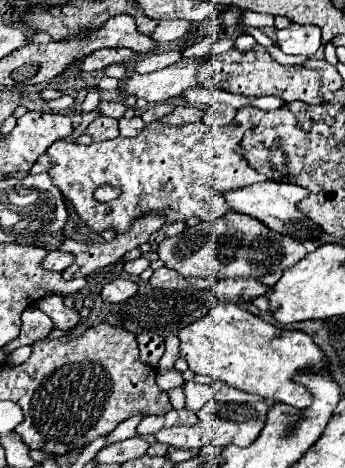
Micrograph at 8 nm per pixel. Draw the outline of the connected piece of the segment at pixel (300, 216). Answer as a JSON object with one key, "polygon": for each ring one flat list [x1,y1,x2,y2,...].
{"polygon":[[266,181,266,183,256,183,250,187,238,189,238,191,228,191,228,193,224,193,224,199,236,213,250,215,280,235,288,235,294,241,302,241,302,243,306,243,306,241,314,243,322,235,322,231,316,223,312,223,308,217,304,217,304,213,300,213,300,209,298,209,298,203,306,197,306,193,308,193,308,189,304,189,304,187]]}

